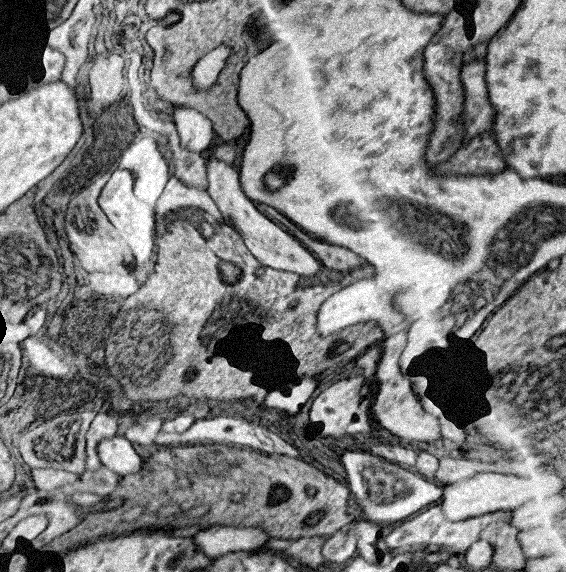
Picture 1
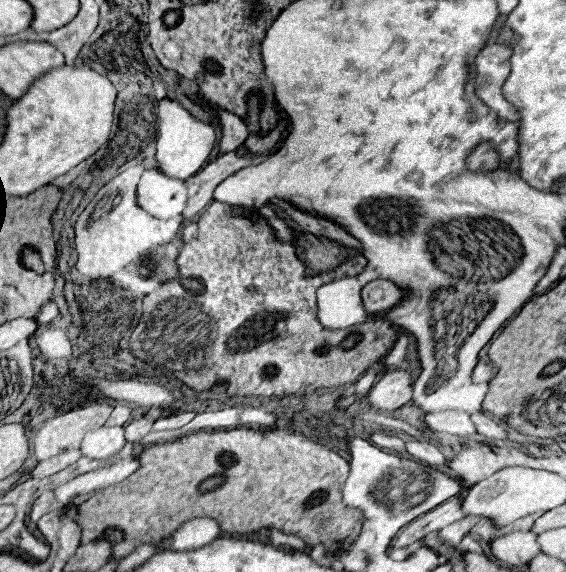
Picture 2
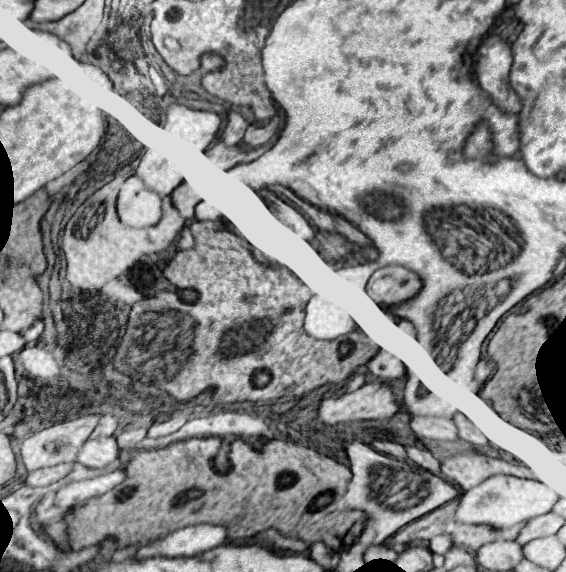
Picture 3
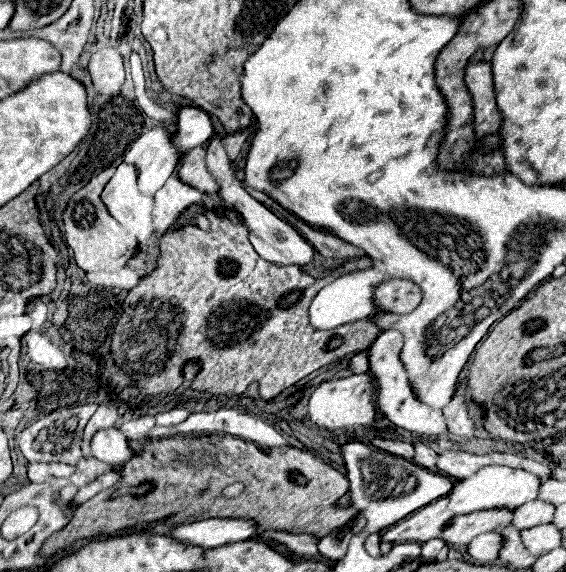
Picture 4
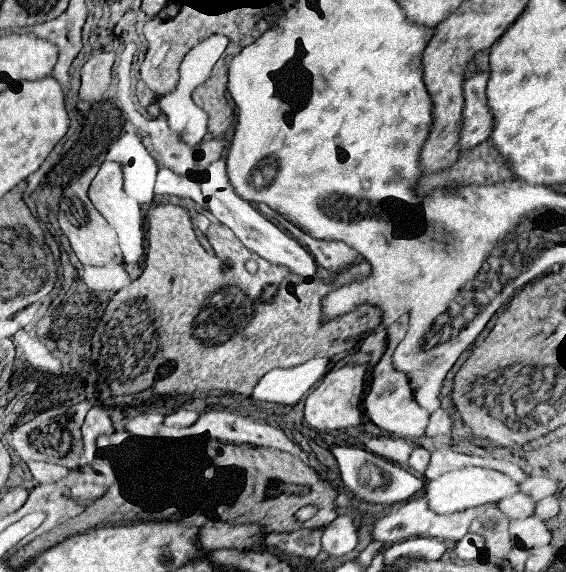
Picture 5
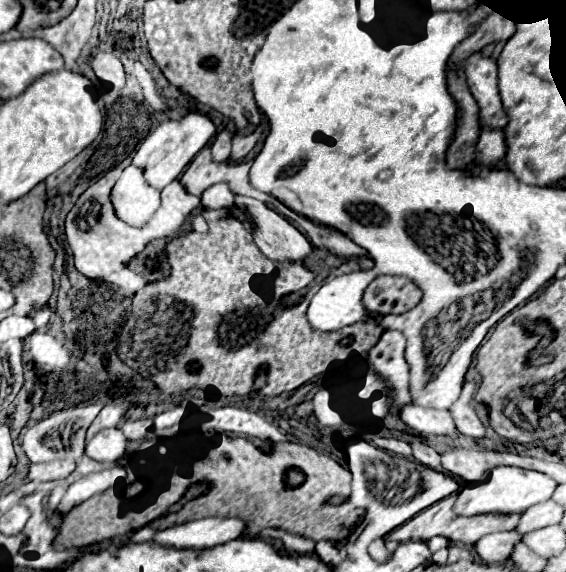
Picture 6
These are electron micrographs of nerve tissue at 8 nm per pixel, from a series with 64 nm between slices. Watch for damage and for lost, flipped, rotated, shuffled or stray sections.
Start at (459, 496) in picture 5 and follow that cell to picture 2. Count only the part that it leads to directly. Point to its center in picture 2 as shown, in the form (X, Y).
(509, 495)

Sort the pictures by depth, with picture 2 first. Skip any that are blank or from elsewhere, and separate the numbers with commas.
2, 3, 6, 4, 1, 5

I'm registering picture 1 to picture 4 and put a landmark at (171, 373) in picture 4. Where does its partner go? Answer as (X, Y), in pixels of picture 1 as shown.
(175, 380)

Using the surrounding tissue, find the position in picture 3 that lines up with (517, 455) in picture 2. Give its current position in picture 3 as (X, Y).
(510, 464)

